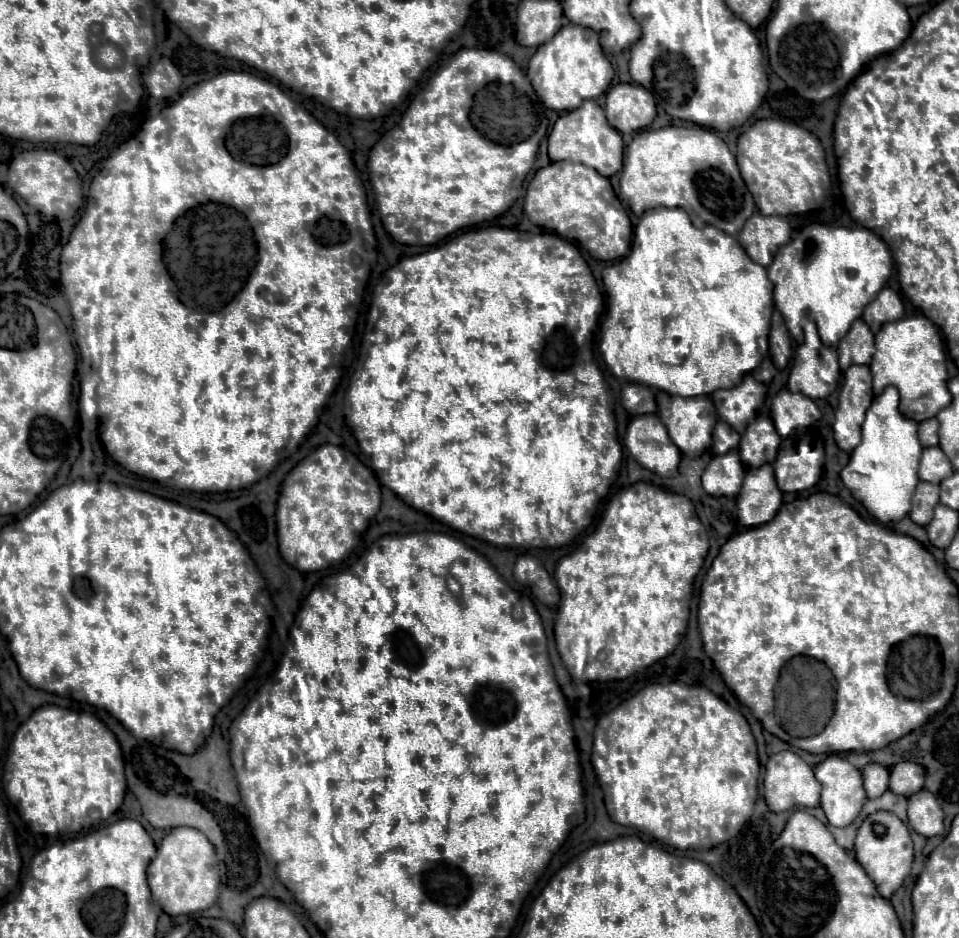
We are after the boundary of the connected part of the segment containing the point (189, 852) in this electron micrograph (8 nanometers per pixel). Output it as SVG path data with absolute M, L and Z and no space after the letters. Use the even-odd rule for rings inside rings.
M173 828L159 844L155 860L147 868L147 880L153 900L169 914L191 914L207 910L217 900L219 890L219 868L215 846L205 838L203 832L195 828Z

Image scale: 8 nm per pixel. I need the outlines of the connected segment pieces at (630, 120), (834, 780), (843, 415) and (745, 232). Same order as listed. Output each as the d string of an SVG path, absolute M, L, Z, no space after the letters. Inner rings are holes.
M615 84L607 92L605 102L607 122L623 134L637 132L649 126L655 116L655 100L651 92L647 92L639 84Z
M827 756L823 762L815 766L815 778L821 782L821 808L829 820L831 826L849 826L861 812L861 806L865 802L865 790L861 772L849 764L841 756Z
M853 364L843 372L843 386L839 392L839 406L835 412L833 432L841 450L851 452L861 442L861 424L865 410L871 406L873 388L871 372L865 364Z
M755 214L751 216L751 220L747 220L737 240L747 248L751 260L761 266L769 266L775 258L777 248L789 242L789 234L791 228L783 218Z

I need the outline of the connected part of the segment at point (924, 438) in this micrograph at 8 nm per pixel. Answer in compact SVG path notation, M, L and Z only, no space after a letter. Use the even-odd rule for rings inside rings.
M929 418L919 422L919 440L923 446L937 446L937 430L939 422L937 418Z

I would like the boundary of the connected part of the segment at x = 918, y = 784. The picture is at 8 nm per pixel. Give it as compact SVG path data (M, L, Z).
M899 762L891 768L891 778L889 778L889 790L893 794L901 796L911 796L919 788L923 788L925 782L925 772L919 764L915 762Z

